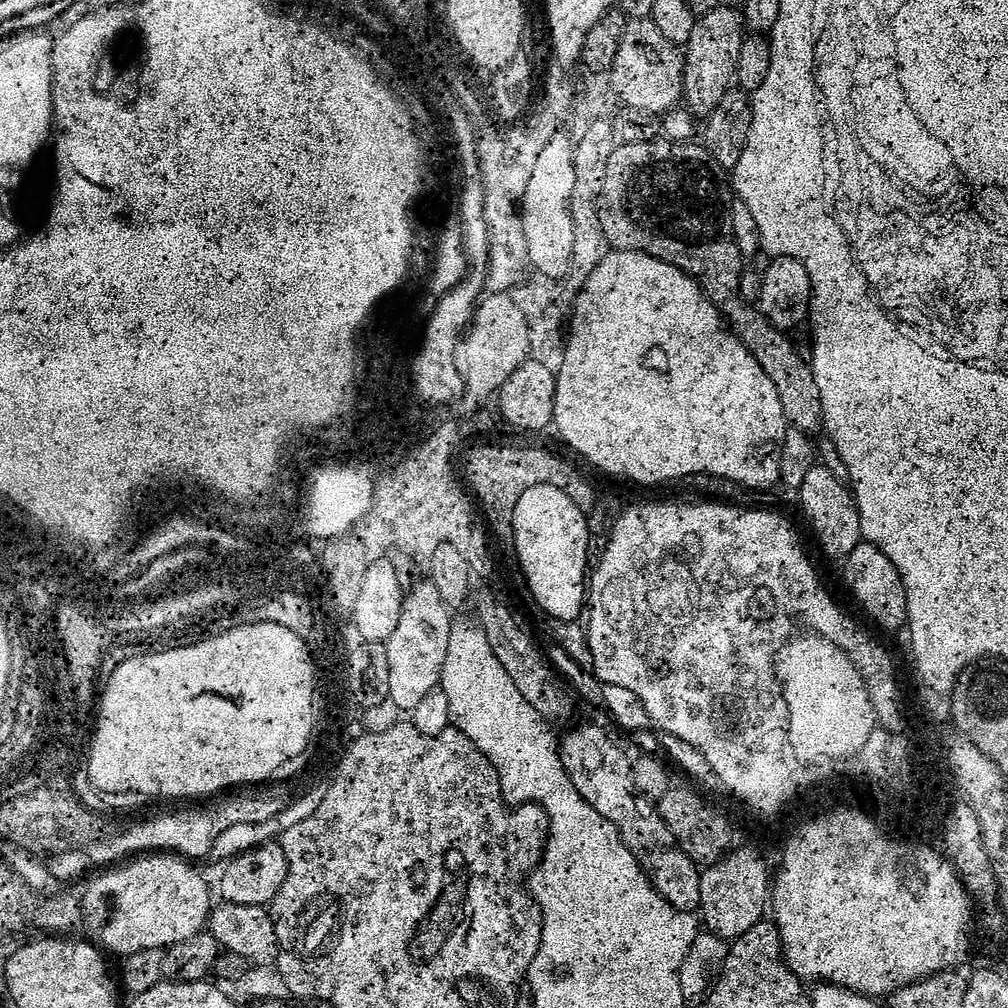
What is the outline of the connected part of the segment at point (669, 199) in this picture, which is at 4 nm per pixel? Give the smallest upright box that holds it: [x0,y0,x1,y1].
[596,138,823,434]

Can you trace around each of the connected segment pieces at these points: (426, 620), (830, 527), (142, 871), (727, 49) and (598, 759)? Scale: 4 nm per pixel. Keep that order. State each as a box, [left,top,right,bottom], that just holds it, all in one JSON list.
[[386,578,454,710],[798,462,862,558],[82,854,208,958],[683,6,746,118],[558,724,700,913]]

